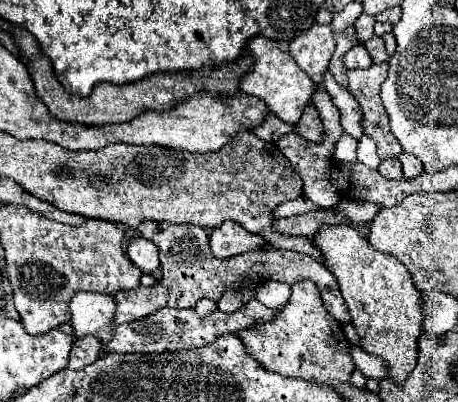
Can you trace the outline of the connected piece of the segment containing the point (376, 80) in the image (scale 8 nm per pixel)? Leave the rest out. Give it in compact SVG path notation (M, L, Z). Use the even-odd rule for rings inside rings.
M388 62L372 64L366 70L346 70L348 92L362 108L362 128L368 138L378 146L382 158L394 158L402 152L400 142L394 138L388 126L388 114L380 100L380 86L386 80Z

